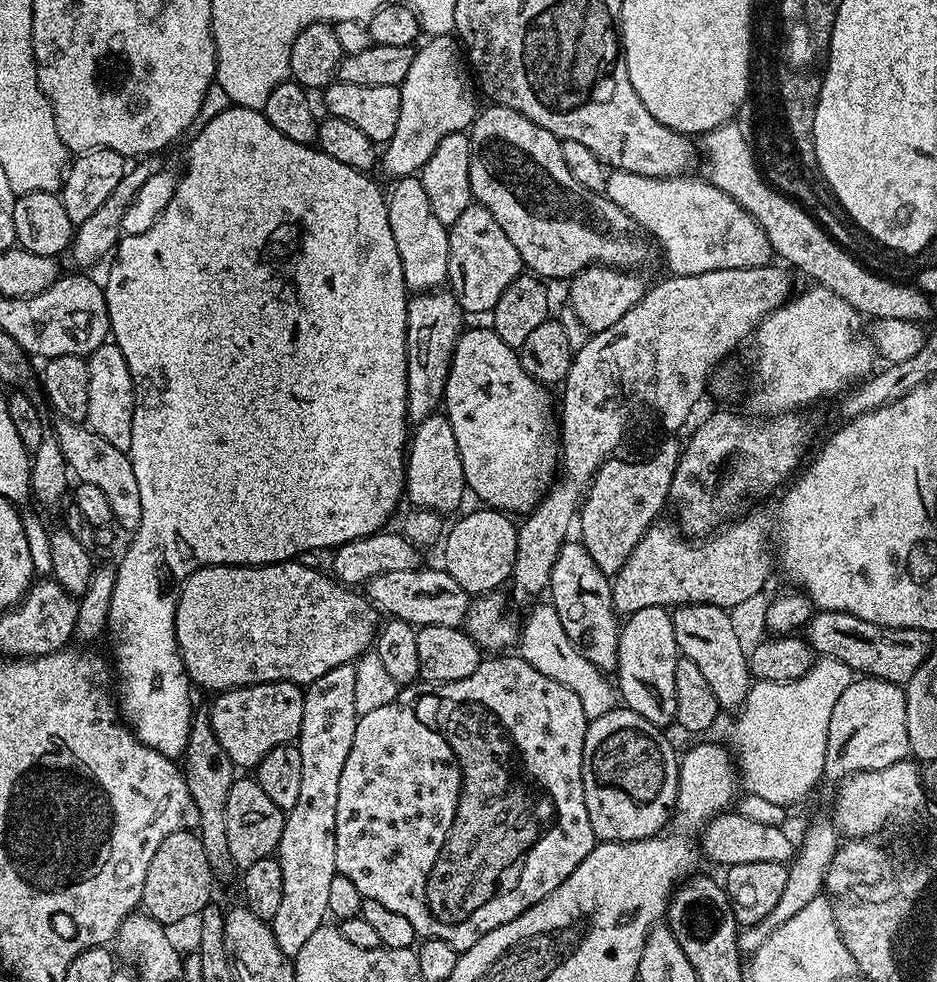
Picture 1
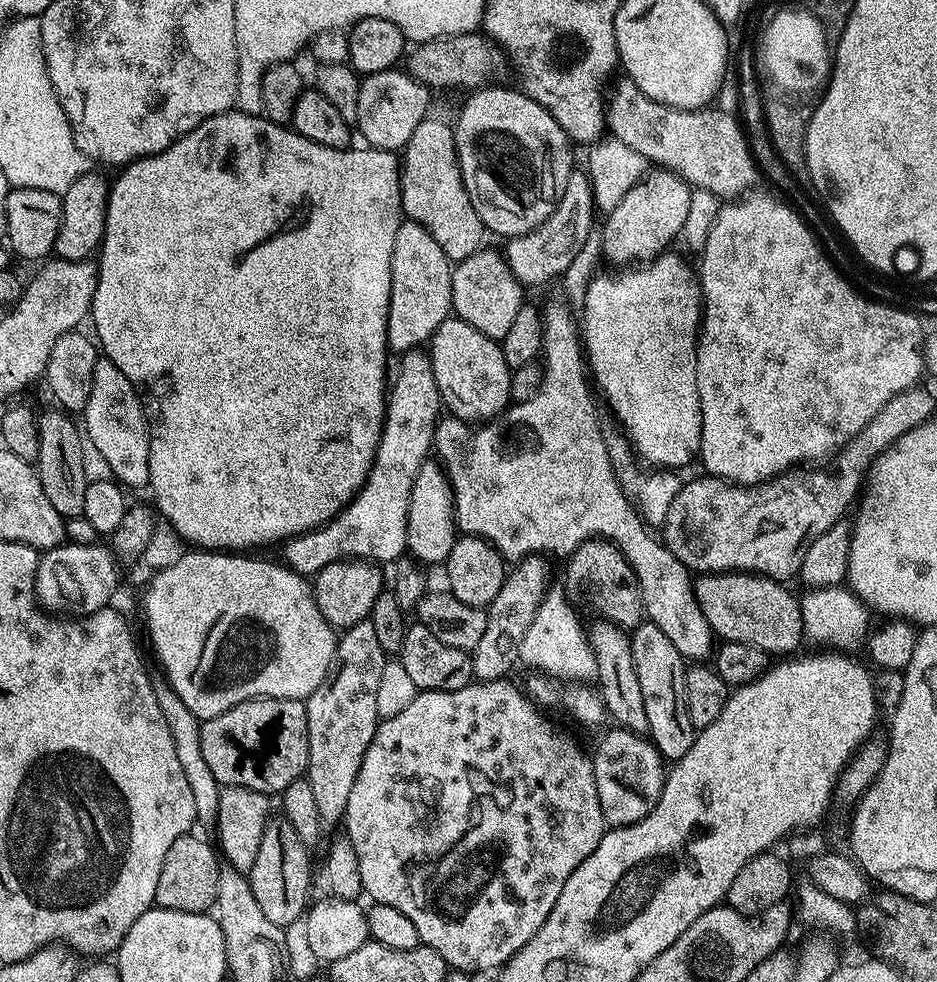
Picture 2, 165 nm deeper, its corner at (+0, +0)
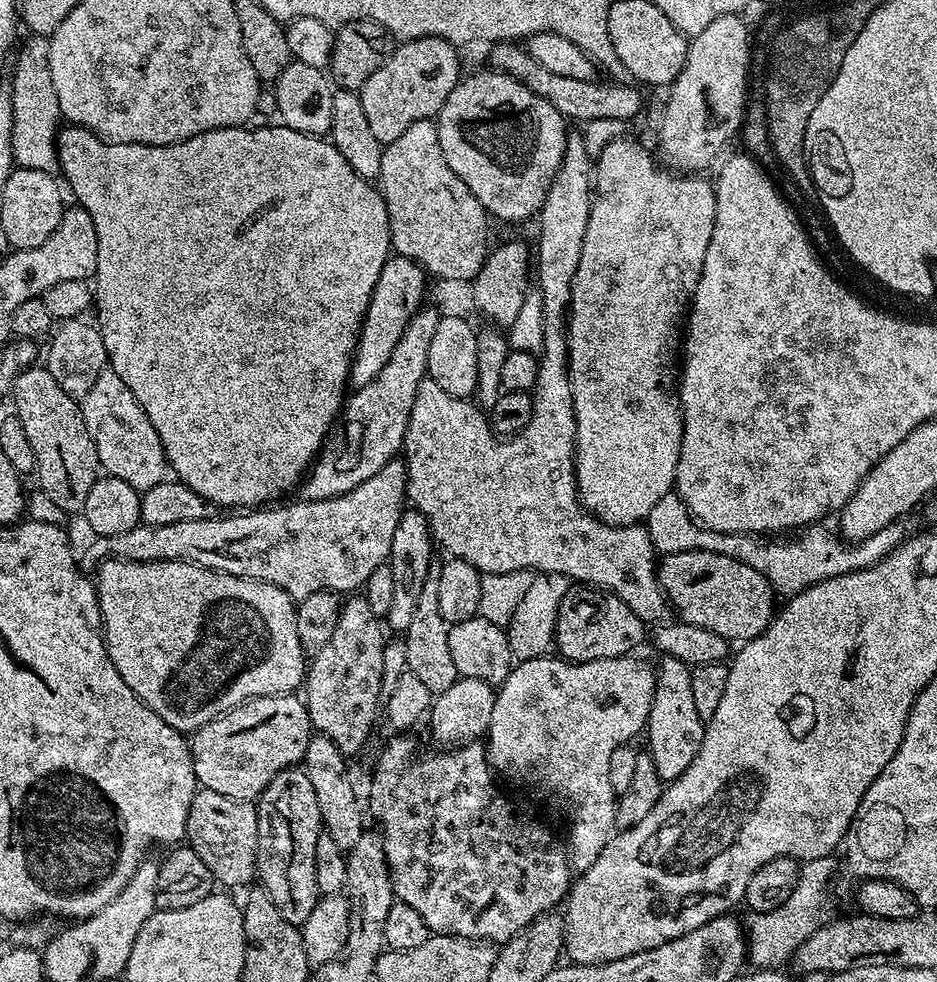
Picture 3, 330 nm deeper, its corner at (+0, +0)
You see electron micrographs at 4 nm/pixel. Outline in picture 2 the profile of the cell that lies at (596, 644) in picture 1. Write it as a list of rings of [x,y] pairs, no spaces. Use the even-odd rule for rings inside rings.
[[[596,622],[593,628],[587,629],[588,641],[596,655],[598,670],[595,683],[604,698],[604,709],[616,719],[621,728],[630,730],[639,736],[648,736],[650,721],[646,718],[646,702],[642,702],[642,686],[638,682],[638,674],[634,670],[632,642],[629,633],[616,624]]]

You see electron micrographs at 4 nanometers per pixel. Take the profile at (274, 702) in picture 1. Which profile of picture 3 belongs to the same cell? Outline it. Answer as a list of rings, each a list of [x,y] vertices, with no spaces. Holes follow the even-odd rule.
[[[285,694],[282,696],[256,696],[253,700],[248,700],[244,704],[239,704],[237,708],[232,708],[228,712],[223,712],[218,718],[214,718],[210,722],[206,722],[201,728],[196,729],[190,736],[190,747],[192,749],[192,761],[194,762],[194,774],[196,782],[200,788],[209,788],[218,794],[226,794],[226,798],[238,798],[239,800],[255,801],[266,790],[266,786],[270,786],[270,782],[280,772],[284,772],[287,768],[297,767],[303,761],[306,754],[306,746],[312,740],[314,729],[310,718],[308,717],[308,705],[299,695]]]

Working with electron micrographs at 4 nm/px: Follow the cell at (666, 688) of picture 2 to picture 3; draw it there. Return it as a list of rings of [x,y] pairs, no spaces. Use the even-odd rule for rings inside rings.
[[[664,656],[661,661],[656,668],[654,702],[646,725],[646,748],[652,755],[652,761],[658,766],[661,780],[671,782],[679,778],[682,770],[690,766],[690,762],[694,762],[702,746],[706,722],[694,706],[694,693],[690,687],[691,667],[673,656]]]

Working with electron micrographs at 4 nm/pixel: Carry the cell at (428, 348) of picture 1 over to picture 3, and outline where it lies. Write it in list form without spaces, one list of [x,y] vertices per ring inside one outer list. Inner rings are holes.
[[[397,458],[382,466],[382,470],[374,474],[374,478],[366,478],[362,486],[334,498],[297,498],[285,508],[264,506],[243,514],[213,514],[205,520],[170,522],[170,526],[150,526],[141,522],[134,530],[126,530],[126,534],[96,536],[93,544],[85,550],[84,556],[82,552],[82,564],[85,569],[95,569],[109,558],[123,558],[134,562],[186,562],[273,584],[297,602],[310,598],[310,594],[315,592],[352,594],[363,589],[370,574],[374,574],[378,566],[388,563],[390,542],[394,542],[394,530],[398,530],[400,515],[406,511],[407,491],[408,466],[403,459]]]

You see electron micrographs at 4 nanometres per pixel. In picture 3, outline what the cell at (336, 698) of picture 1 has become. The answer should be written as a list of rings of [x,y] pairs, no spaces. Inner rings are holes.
[[[349,595],[343,601],[330,642],[314,653],[306,668],[302,696],[308,705],[312,727],[332,739],[348,758],[363,750],[364,743],[372,736],[376,711],[382,708],[382,654],[386,643],[383,631],[381,617],[370,610],[370,602],[364,595]]]

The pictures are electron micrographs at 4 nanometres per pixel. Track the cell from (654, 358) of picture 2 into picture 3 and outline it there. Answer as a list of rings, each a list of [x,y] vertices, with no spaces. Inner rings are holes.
[[[619,138],[610,141],[601,150],[600,155],[594,162],[594,192],[592,198],[592,209],[590,210],[590,222],[586,226],[586,238],[582,242],[582,258],[578,262],[578,270],[572,279],[572,301],[568,307],[568,372],[572,375],[572,393],[574,394],[574,414],[576,415],[576,484],[580,491],[580,499],[585,508],[596,516],[604,524],[639,524],[644,522],[654,509],[658,500],[668,492],[673,491],[676,483],[676,471],[678,470],[678,458],[682,450],[682,434],[684,433],[684,409],[680,406],[680,393],[678,391],[678,353],[682,348],[682,329],[686,324],[686,317],[690,311],[692,296],[702,274],[702,266],[706,262],[706,246],[710,246],[710,234],[714,234],[714,218],[716,217],[716,190],[711,179],[703,180],[700,174],[677,174],[667,167],[658,163],[657,157],[652,156],[636,140]]]

